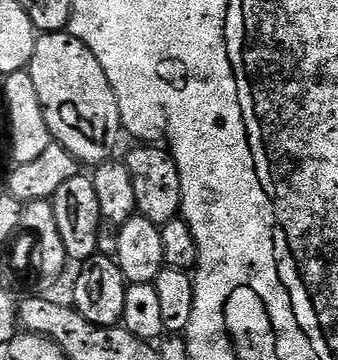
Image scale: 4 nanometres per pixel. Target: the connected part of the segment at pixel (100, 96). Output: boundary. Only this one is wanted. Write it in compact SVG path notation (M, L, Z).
M68 30L38 34L27 70L31 81L35 81L35 93L39 93L39 105L43 109L50 136L68 151L78 164L100 165L110 162L114 158L113 150L116 149L121 135L123 136L119 101L111 89L111 81L107 81L107 73L103 73L103 65L99 65L95 53L91 53L86 43L69 34Z

